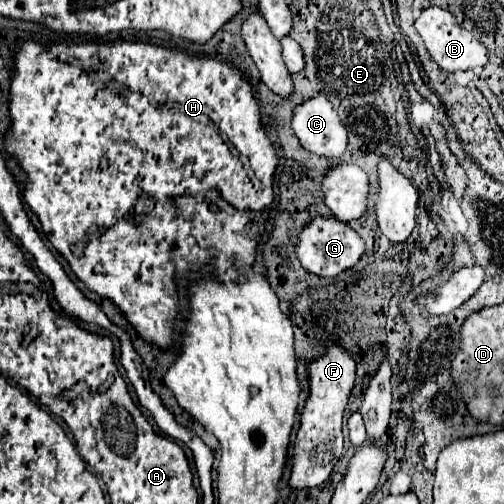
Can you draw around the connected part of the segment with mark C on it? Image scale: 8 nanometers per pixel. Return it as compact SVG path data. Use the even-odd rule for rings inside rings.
M324 95L312 97L294 107L292 131L310 153L340 157L346 149L346 129Z

